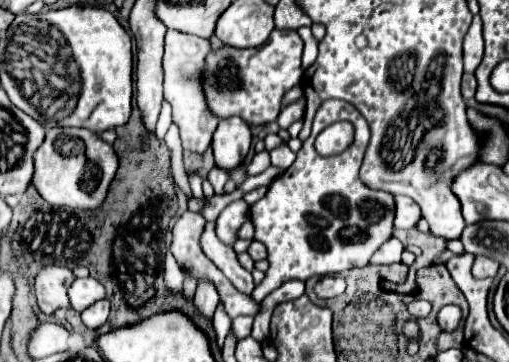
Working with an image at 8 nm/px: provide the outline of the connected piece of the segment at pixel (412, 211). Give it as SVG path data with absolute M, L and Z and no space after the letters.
M395 196L395 228L411 230L421 220L421 208L409 196Z

